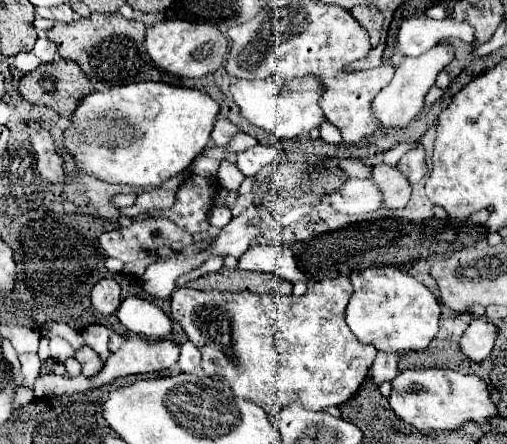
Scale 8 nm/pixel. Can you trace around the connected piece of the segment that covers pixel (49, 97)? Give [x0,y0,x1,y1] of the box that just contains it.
[18,59,95,117]

